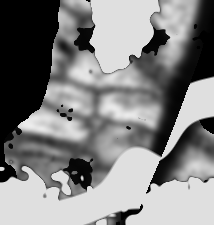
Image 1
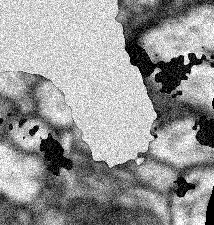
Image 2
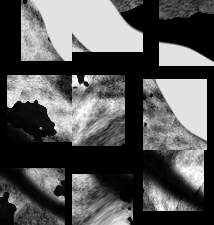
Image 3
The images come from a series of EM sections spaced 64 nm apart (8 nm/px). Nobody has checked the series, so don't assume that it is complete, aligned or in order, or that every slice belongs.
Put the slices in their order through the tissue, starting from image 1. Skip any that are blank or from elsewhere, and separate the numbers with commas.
1, 3, 2

